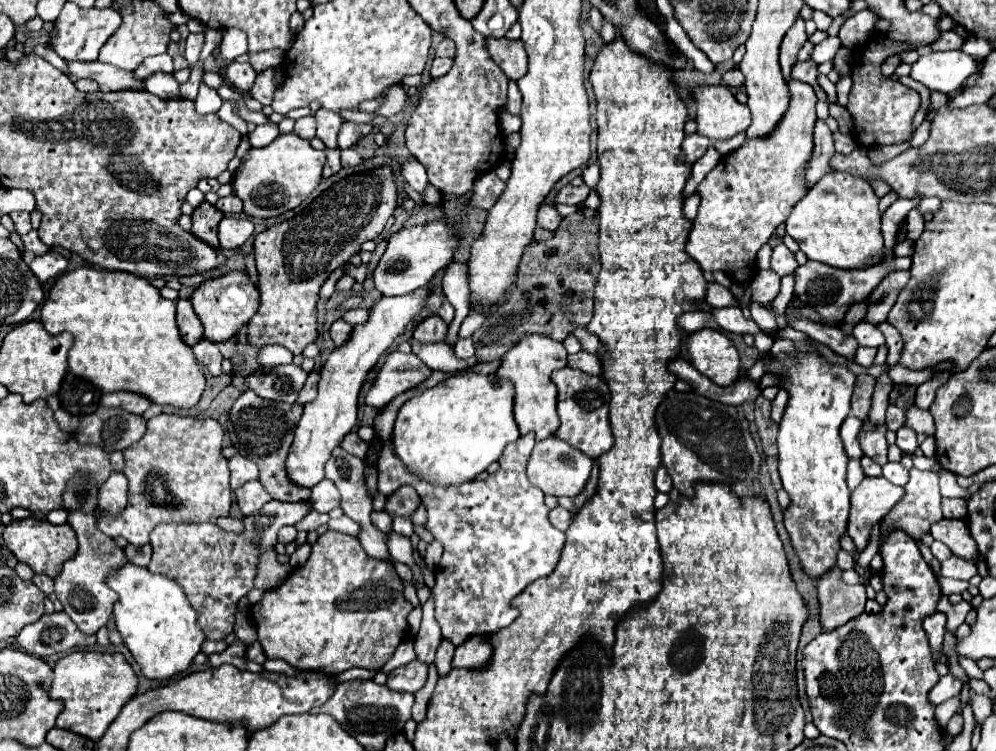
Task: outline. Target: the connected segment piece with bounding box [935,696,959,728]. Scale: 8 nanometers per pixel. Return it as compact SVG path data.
M959 696L949 698L949 700L945 700L943 704L939 704L939 706L935 708L935 718L937 718L939 726L945 728L947 722L949 722L949 718L951 718L957 710L959 710Z

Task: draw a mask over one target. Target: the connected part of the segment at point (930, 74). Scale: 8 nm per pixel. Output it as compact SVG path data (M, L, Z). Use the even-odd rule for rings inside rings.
M959 50L931 52L921 56L911 70L911 78L927 86L929 90L939 90L951 94L963 88L965 80L979 72L977 60Z

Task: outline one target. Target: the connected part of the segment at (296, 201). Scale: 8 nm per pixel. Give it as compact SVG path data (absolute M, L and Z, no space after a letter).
M281 134L279 138L275 138L269 146L263 148L251 148L245 156L241 166L237 168L237 172L233 174L233 194L239 196L245 204L245 214L247 216L255 216L255 218L275 218L281 216L287 210L297 208L321 182L321 170L325 166L325 152L323 150L315 150L311 148L311 144L303 138L299 138L297 134Z

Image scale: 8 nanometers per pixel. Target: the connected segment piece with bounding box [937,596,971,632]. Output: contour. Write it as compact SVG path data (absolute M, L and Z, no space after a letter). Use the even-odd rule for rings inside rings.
M943 596L939 602L937 602L937 610L943 612L947 616L947 630L955 632L963 622L965 622L965 616L967 612L971 610L971 604L961 600L959 604L951 604L947 596Z

